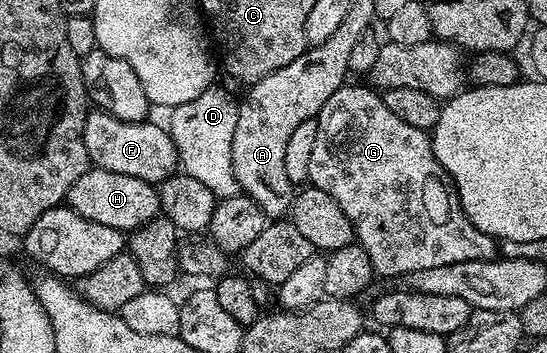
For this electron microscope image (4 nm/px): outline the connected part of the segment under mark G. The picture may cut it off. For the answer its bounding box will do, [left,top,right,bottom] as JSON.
[308,83,497,278]

